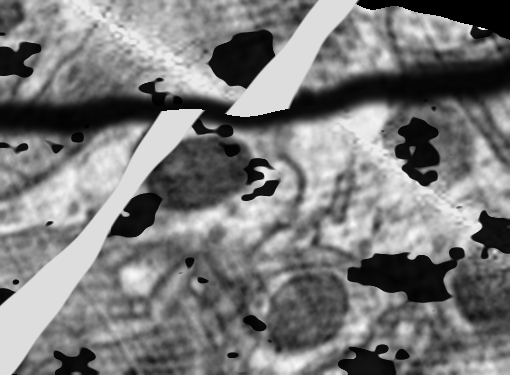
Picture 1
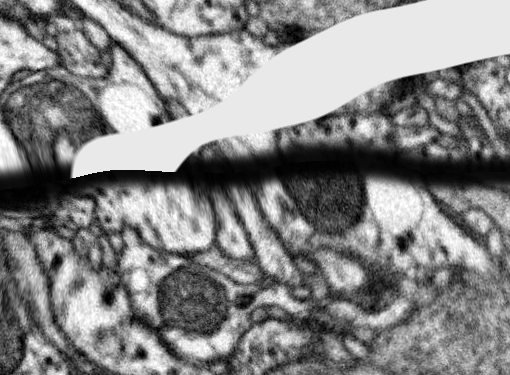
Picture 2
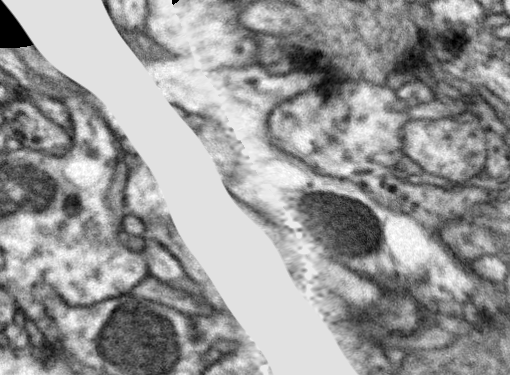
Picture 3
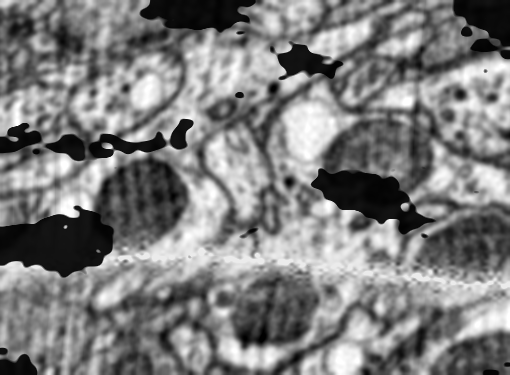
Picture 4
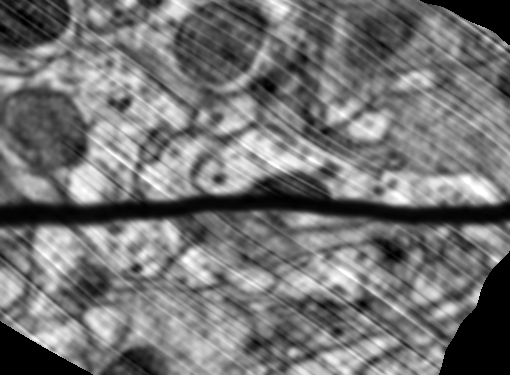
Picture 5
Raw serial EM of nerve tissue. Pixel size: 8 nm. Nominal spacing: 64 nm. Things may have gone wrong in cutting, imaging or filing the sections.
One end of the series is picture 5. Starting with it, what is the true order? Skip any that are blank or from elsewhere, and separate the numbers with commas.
5, 1, 4, 2, 3

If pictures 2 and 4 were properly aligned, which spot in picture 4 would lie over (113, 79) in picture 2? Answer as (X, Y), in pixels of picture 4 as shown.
(330, 105)

